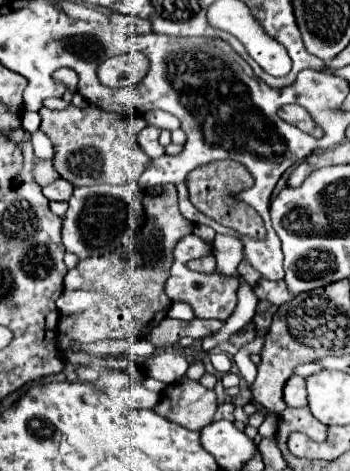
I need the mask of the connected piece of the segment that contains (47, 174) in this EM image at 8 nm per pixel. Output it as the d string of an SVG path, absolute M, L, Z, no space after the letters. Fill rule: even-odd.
M36 160L34 180L36 180L40 186L52 184L56 178L58 178L58 172L52 168L52 162L40 162L40 160Z

